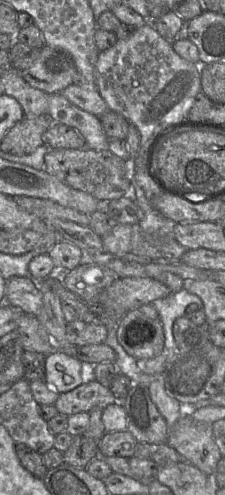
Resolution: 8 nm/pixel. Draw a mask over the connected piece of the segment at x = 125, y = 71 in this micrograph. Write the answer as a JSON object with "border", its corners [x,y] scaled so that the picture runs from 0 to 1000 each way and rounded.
{"border":[[[653,44],[591,57],[564,77],[524,79],[511,91],[440,105],[427,127],[427,180],[493,222],[538,230],[613,261],[622,301],[596,321],[609,339],[644,341],[649,317],[662,319],[671,297],[702,273],[818,238],[862,196],[893,186],[884,149],[889,129],[804,117],[764,97],[764,85],[724,77]]]}

